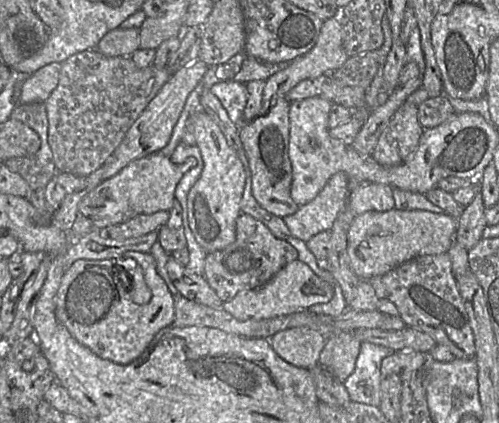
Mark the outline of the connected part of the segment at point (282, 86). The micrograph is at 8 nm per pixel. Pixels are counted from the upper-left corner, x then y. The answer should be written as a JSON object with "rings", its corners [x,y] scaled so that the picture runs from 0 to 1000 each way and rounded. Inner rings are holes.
{"rings":[[[675,43],[649,47],[631,106],[613,128],[531,189],[527,243],[517,270],[497,279],[487,267],[485,279],[473,288],[499,388],[505,459],[523,489],[553,511],[569,515],[599,492],[581,456],[587,400],[579,371],[581,241],[575,220],[609,187],[641,177],[661,180],[661,173],[685,158],[697,137],[687,109],[681,52]]]}

